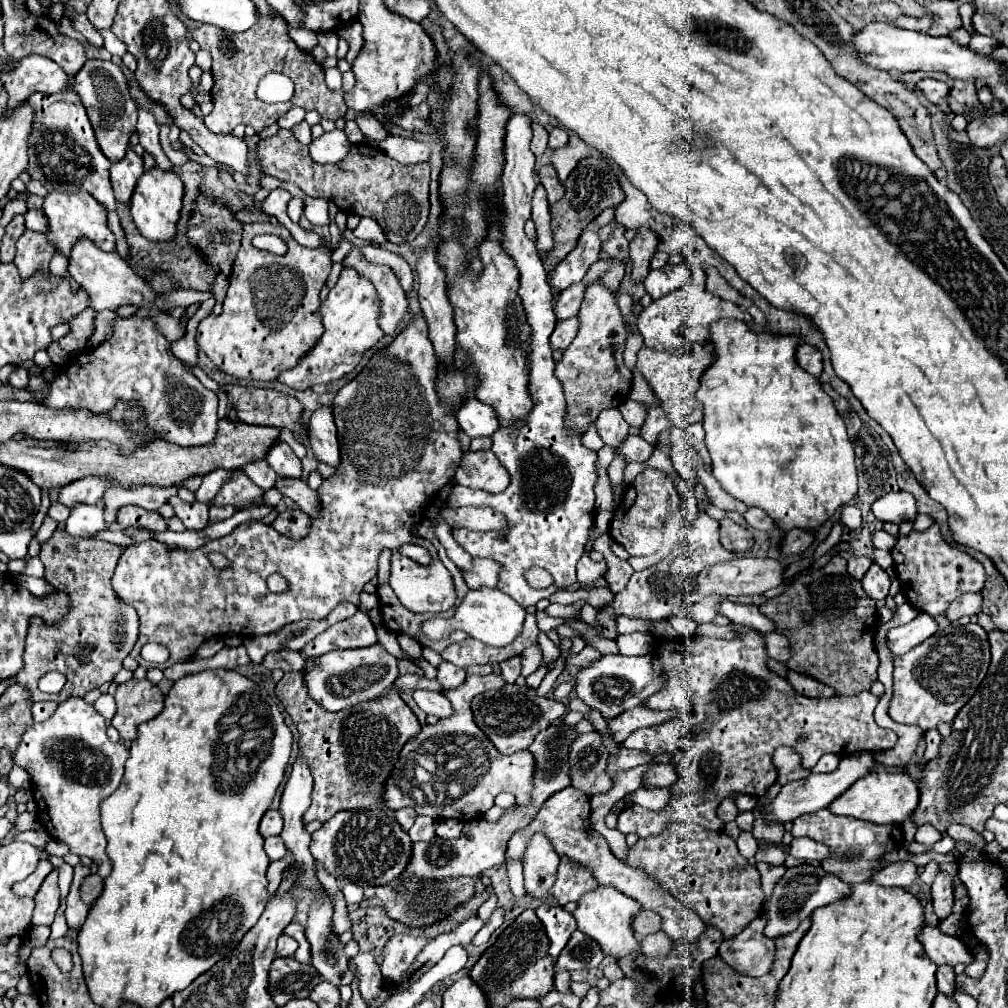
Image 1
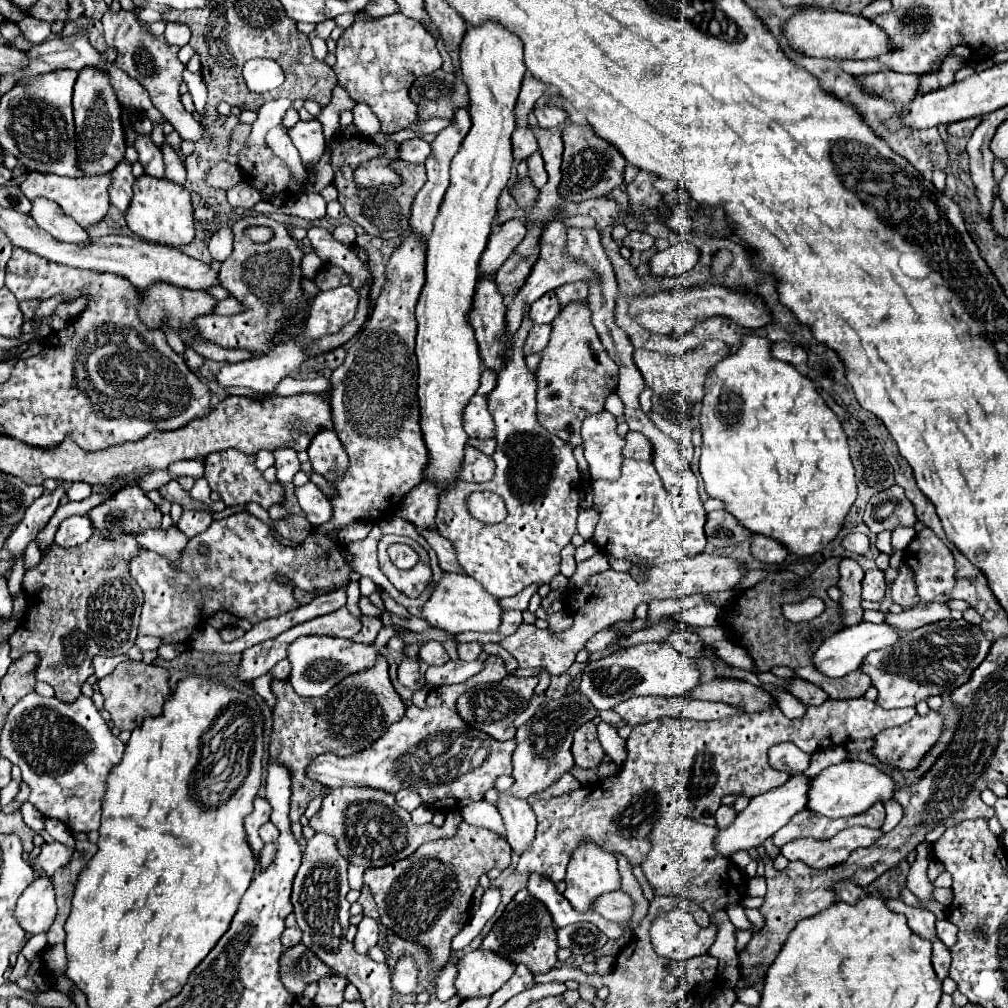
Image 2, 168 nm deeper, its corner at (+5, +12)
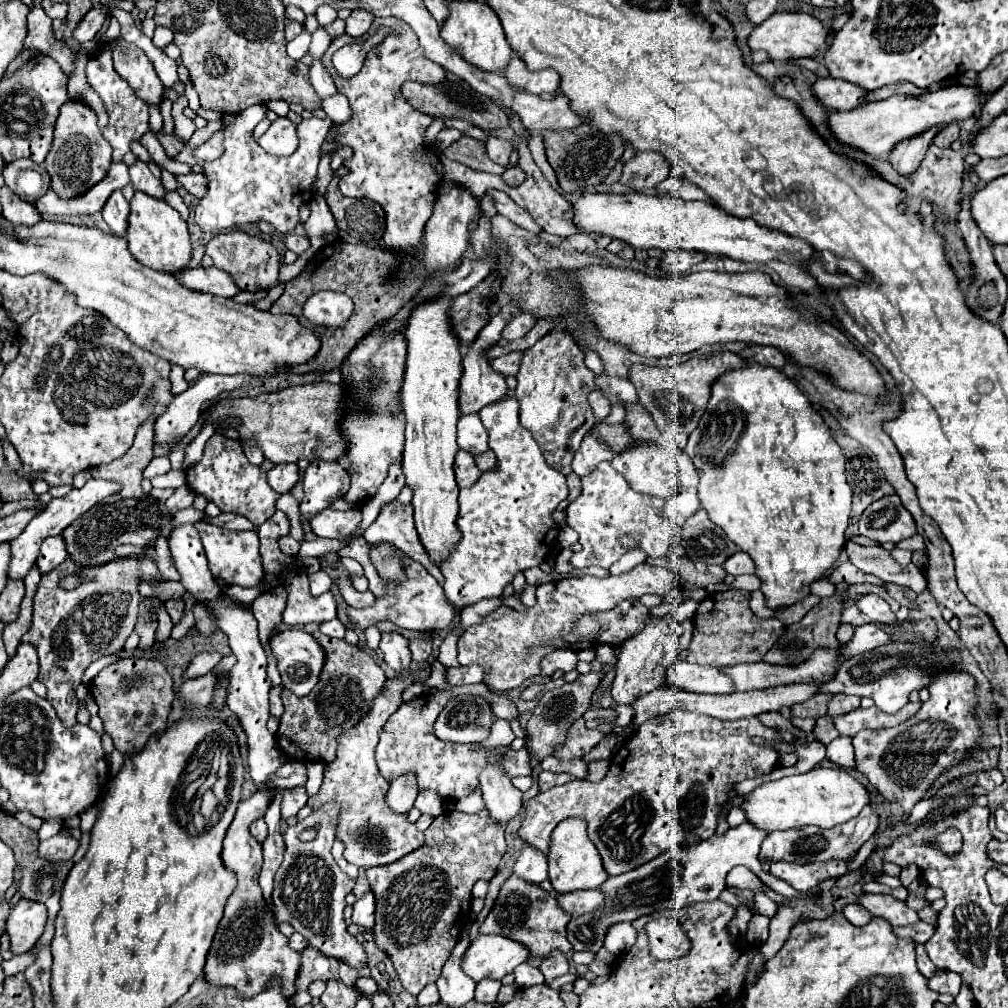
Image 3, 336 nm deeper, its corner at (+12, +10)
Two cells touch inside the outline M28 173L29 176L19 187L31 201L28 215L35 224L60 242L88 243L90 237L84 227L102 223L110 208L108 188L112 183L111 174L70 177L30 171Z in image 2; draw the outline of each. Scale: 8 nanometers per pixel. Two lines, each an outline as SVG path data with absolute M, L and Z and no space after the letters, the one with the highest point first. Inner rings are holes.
M28 172L29 176L19 186L27 199L48 198L59 204L61 210L75 221L81 222L82 227L88 227L102 223L110 208L110 196L108 188L112 183L110 173L100 176L70 177L57 174L43 174L39 172Z
M33 198L29 216L42 230L51 234L60 242L83 243L90 241L90 237L82 227L81 222L68 216L61 210L59 204L48 198Z

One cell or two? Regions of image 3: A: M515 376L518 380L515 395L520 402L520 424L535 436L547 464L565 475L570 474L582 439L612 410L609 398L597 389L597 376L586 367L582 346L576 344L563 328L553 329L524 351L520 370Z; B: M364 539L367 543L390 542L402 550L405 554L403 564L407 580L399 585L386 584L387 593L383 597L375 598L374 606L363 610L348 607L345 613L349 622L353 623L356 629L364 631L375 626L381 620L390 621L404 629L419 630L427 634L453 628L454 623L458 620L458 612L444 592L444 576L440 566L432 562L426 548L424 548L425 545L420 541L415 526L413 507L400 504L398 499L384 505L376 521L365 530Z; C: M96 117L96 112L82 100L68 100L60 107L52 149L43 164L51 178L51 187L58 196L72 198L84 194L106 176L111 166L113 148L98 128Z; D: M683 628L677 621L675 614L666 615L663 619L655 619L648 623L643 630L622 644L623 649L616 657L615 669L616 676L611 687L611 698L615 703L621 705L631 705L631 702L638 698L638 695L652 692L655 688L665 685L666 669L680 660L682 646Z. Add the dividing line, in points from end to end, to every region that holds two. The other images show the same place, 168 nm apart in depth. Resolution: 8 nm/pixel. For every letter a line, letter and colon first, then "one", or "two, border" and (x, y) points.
A: two, border (596, 389), (587, 396), (587, 402), (597, 422)
B: two, border (404, 556), (418, 561), (442, 583)
C: one
D: one

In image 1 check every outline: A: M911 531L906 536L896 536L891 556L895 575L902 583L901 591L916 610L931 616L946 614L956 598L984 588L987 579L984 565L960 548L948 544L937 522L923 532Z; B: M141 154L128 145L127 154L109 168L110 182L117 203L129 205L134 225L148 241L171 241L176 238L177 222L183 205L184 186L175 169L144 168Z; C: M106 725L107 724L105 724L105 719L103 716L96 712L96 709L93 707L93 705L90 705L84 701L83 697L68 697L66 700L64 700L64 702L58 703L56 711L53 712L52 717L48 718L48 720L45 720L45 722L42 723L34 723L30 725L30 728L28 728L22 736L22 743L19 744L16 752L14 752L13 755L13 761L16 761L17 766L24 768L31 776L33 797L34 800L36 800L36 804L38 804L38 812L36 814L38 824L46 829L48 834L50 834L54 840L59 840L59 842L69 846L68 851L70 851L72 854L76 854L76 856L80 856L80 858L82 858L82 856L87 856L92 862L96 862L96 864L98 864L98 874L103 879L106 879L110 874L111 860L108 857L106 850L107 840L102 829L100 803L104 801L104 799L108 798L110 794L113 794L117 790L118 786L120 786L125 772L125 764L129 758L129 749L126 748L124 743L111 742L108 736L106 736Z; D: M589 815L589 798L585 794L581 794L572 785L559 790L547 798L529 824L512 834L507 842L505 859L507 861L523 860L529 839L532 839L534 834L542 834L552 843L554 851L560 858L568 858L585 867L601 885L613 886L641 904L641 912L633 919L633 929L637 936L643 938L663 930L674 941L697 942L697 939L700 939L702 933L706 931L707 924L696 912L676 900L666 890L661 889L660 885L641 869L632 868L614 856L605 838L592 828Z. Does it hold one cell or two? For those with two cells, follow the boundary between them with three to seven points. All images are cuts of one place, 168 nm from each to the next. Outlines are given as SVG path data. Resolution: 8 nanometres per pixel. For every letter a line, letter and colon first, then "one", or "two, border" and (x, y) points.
A: one
B: two, border (144, 168), (135, 181), (135, 186), (129, 197), (129, 204)
C: one
D: two, border (642, 909), (653, 910), (661, 918), (662, 929)

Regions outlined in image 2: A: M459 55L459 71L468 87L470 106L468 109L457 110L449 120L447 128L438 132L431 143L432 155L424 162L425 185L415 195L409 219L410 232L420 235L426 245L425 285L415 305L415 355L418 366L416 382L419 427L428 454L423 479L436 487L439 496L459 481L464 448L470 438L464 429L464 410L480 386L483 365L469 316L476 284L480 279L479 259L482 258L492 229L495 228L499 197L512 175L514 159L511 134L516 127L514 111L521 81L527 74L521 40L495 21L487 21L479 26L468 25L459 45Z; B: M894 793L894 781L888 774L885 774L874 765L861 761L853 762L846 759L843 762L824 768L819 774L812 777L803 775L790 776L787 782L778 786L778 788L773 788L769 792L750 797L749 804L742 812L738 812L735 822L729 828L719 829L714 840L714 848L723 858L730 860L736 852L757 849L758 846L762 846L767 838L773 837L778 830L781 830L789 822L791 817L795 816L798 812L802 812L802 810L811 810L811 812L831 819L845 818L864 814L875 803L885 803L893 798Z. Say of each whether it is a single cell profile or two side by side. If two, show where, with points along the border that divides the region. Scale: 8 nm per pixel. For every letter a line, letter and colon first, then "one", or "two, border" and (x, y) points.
A: two, border (468, 109), (467, 112), (471, 124), (450, 160), (449, 183), (425, 244)
B: two, border (810, 777), (809, 788), (805, 794), (806, 808)

